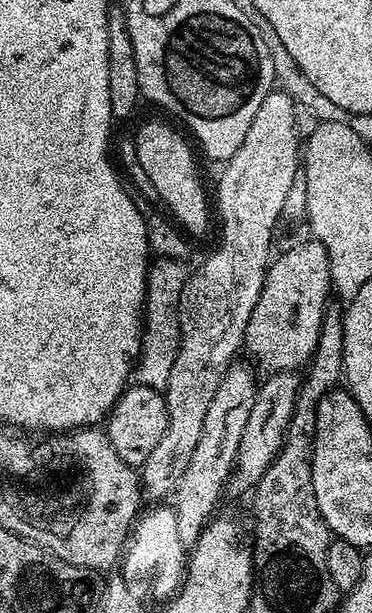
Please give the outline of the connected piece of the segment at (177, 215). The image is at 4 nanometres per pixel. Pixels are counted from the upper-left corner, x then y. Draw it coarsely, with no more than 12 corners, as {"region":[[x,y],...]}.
{"region":[[148,123],[136,163],[188,235],[208,227],[197,152],[174,128]]}

